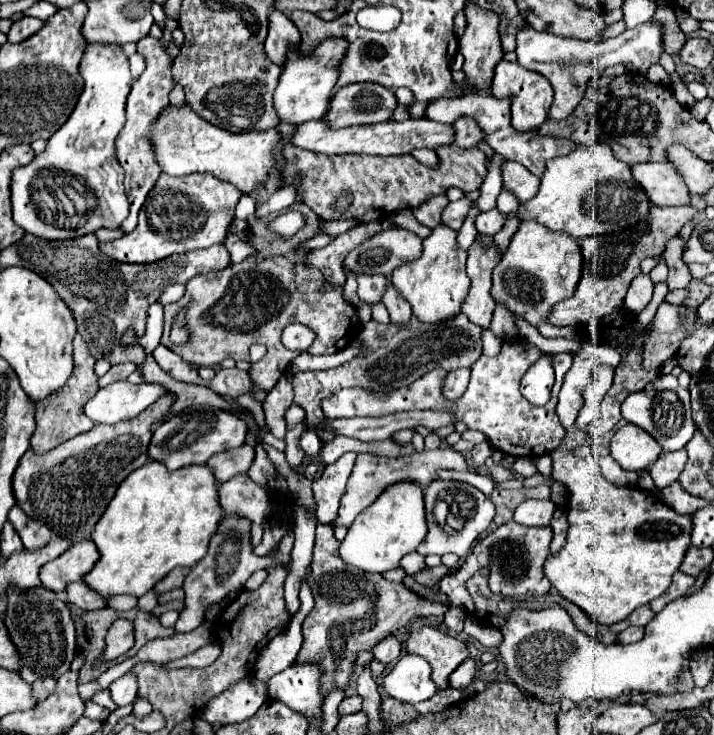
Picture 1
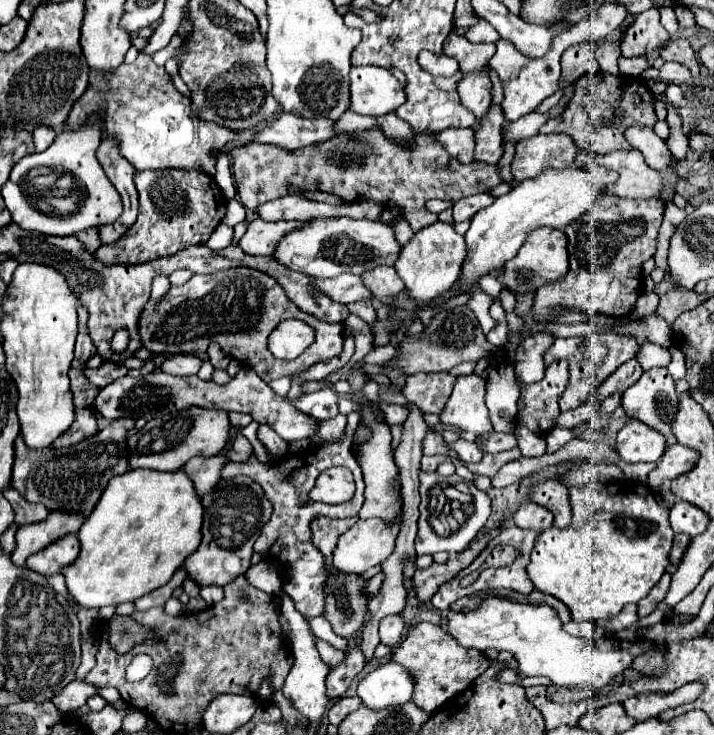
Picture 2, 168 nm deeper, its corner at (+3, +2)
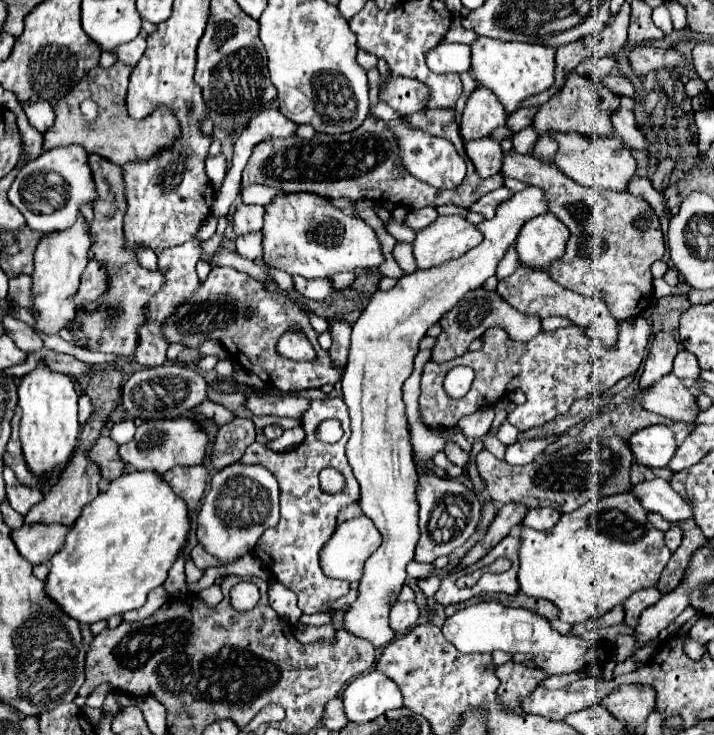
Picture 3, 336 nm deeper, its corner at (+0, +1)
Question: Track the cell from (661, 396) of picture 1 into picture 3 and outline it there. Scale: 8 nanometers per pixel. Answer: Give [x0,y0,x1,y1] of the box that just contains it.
[640,331,678,389]

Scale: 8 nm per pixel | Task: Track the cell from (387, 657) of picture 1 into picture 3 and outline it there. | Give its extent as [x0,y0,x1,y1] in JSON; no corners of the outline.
[390,603,418,635]

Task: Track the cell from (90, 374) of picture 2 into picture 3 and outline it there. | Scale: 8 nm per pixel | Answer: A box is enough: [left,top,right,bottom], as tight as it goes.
[2,347,92,379]

